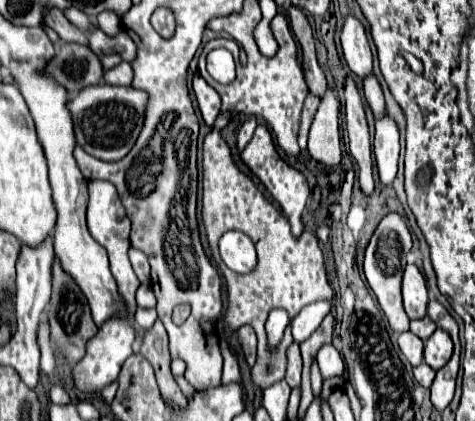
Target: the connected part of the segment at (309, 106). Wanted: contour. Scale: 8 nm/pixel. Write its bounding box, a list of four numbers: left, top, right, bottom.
[298,93,320,150]

